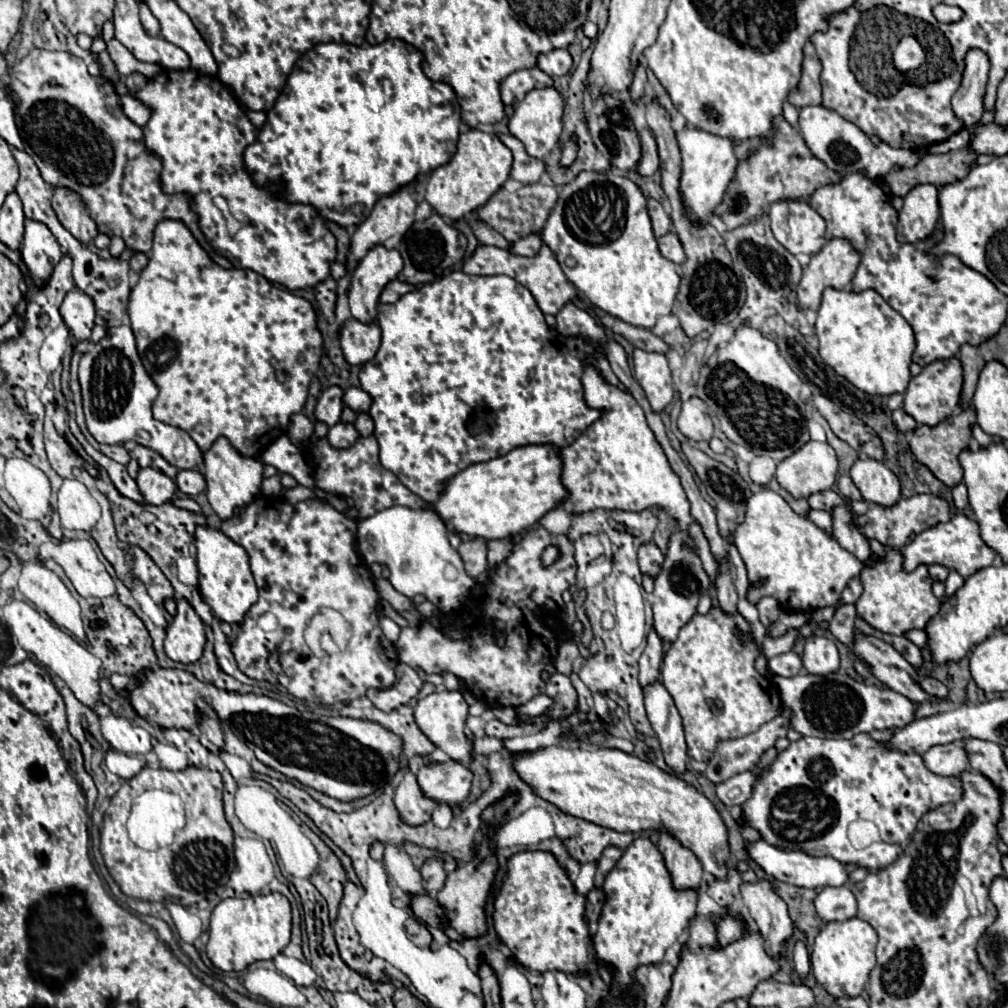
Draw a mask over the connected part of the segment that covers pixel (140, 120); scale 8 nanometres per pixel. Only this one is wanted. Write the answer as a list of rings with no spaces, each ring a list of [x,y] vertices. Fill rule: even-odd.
[[[124,94],[124,96],[122,96],[122,110],[124,110],[124,114],[126,114],[132,122],[136,122],[138,126],[144,126],[144,124],[148,122],[150,114],[152,114],[146,104],[142,104],[138,98],[134,98],[134,96],[130,96],[130,94]]]

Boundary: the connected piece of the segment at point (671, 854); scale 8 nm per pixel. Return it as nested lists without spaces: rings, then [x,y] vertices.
[[[660,832],[658,848],[666,860],[666,868],[670,870],[676,888],[698,888],[700,886],[702,864],[690,848],[682,846],[668,832]]]

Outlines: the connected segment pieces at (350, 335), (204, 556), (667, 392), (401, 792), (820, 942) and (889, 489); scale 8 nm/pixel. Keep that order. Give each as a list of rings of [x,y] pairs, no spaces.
[[[350,318],[344,322],[338,338],[344,358],[350,364],[364,364],[372,360],[380,348],[380,326],[376,322],[364,324],[356,318]]]
[[[196,526],[194,534],[196,544],[196,562],[198,562],[198,590],[204,596],[204,600],[210,604],[216,618],[238,624],[244,618],[244,612],[256,602],[258,588],[254,584],[250,562],[246,550],[236,544],[232,538],[228,538],[222,530],[212,530],[208,526]]]
[[[634,348],[634,378],[646,392],[646,398],[654,412],[660,412],[664,406],[670,404],[674,396],[672,388],[672,376],[664,354],[658,352],[646,352],[640,348]]]
[[[406,770],[404,780],[396,788],[394,804],[406,824],[424,824],[436,808],[436,800],[428,798],[420,790],[416,776],[410,770]]]
[[[850,918],[844,922],[828,922],[826,926],[822,926],[810,954],[812,972],[818,984],[834,998],[862,994],[868,976],[876,966],[876,956],[874,956],[876,942],[878,942],[876,930],[860,918]]]
[[[858,458],[850,468],[850,478],[868,502],[892,506],[900,500],[900,480],[890,468],[886,468],[884,462],[874,458]]]

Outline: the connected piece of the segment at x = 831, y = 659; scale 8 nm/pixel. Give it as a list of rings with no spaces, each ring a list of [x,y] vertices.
[[[810,636],[806,638],[802,660],[806,672],[826,676],[828,672],[838,670],[838,648],[824,636]]]

